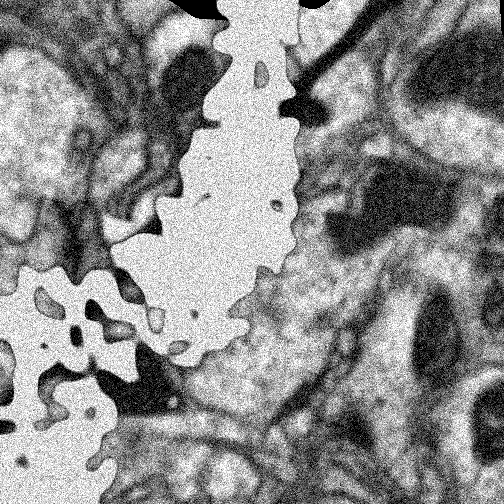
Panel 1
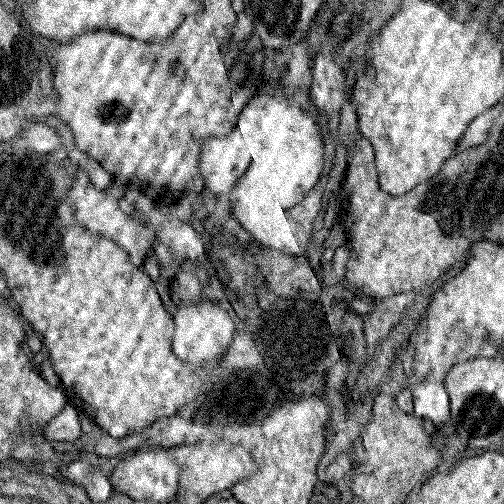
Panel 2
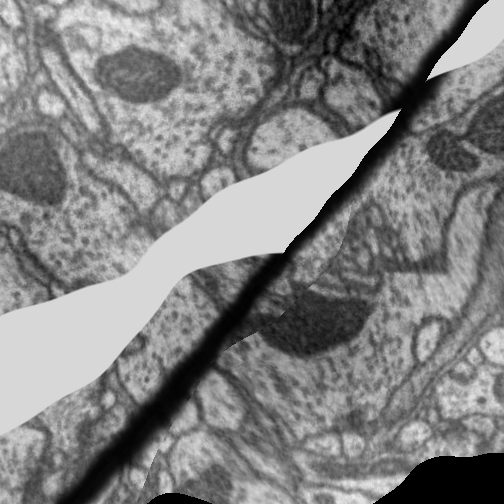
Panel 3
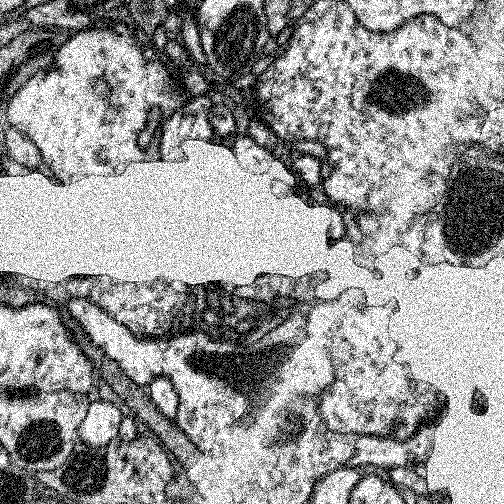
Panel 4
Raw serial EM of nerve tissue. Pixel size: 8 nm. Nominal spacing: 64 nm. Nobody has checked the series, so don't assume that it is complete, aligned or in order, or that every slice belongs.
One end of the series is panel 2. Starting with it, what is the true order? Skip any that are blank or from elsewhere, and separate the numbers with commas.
2, 1, 4, 3

